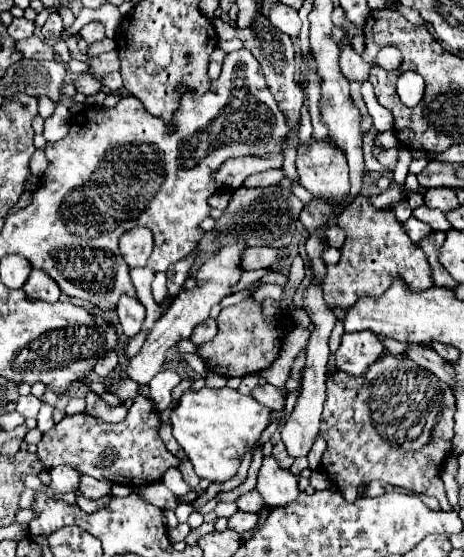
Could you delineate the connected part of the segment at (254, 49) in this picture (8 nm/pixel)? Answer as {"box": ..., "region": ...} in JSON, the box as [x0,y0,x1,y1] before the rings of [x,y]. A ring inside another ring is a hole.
{"box":[213,17,303,127],"region":[[[257,17],[257,23],[251,27],[251,29],[237,29],[237,27],[229,27],[225,25],[221,19],[215,19],[213,21],[215,29],[217,29],[217,35],[219,39],[223,41],[229,41],[233,37],[239,37],[245,45],[245,49],[249,49],[253,53],[253,57],[261,63],[263,67],[263,75],[265,75],[265,81],[267,81],[267,87],[269,91],[273,93],[279,109],[283,111],[285,119],[287,119],[287,125],[289,127],[299,127],[301,125],[301,107],[303,107],[303,93],[301,93],[301,87],[297,85],[295,81],[295,51],[293,51],[293,41],[289,35],[285,33],[279,33],[279,29],[275,29],[267,17]],[[217,21],[221,23],[221,29],[217,29]]]}

